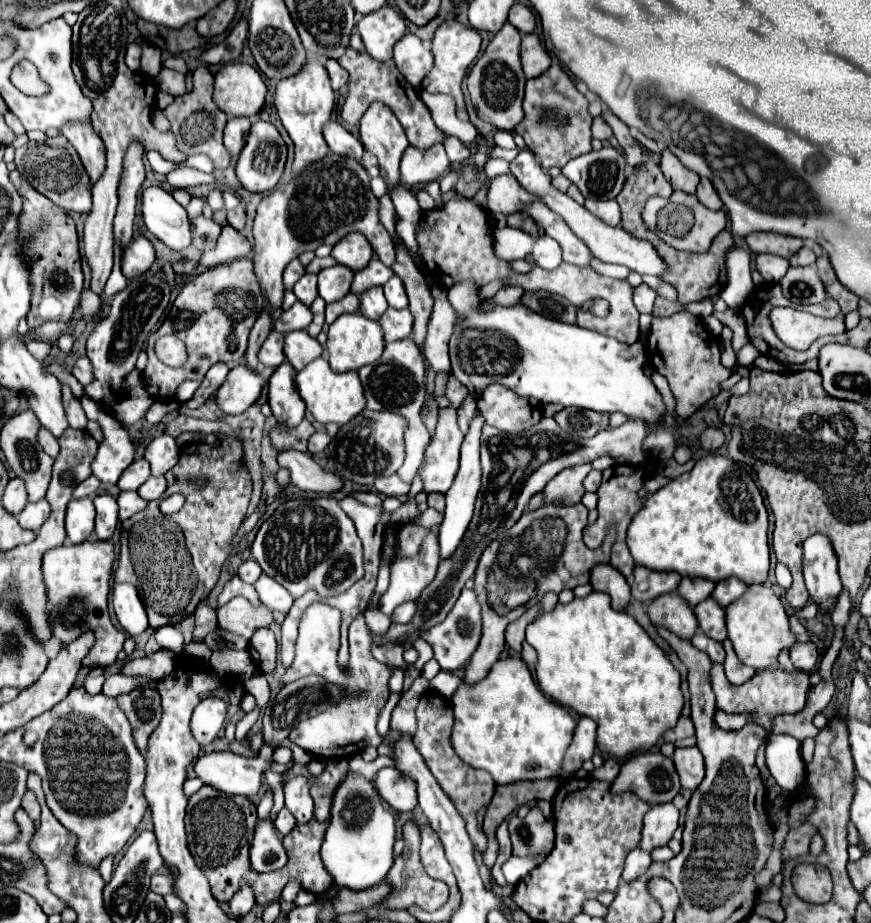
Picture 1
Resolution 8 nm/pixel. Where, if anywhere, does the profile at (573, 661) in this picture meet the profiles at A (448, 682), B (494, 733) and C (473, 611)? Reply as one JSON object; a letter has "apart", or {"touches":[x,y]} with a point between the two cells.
{"A":"apart","B":{"touches":[549,696]},"C":"apart"}

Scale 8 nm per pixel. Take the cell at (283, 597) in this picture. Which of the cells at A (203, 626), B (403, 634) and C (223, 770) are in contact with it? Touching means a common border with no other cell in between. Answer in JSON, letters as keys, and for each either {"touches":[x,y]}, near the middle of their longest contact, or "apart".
{"A":"apart","B":"apart","C":"apart"}

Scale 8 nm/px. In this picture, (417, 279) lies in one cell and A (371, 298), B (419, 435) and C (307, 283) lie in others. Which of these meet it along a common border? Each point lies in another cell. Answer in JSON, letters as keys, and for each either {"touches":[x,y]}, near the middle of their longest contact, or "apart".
{"A":"apart","B":{"touches":[416,345]},"C":"apart"}

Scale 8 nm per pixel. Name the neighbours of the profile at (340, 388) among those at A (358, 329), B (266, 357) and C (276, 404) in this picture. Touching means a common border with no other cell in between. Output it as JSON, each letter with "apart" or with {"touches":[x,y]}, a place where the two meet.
{"A":{"touches":[336,371]},"B":"apart","C":{"touches":[299,393]}}

